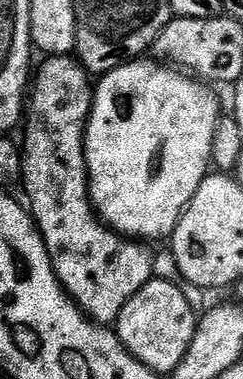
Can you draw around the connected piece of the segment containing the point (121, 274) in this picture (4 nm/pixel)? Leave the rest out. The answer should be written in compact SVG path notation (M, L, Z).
M73 56L46 57L43 62L33 74L28 104L24 109L26 134L20 138L23 163L20 185L26 188L25 200L30 215L44 239L58 282L91 321L110 327L117 322L124 303L128 303L128 299L132 299L132 295L155 276L154 261L145 244L115 233L98 216L90 199L90 176L86 173L86 122L90 120L90 108L94 105L91 74Z

